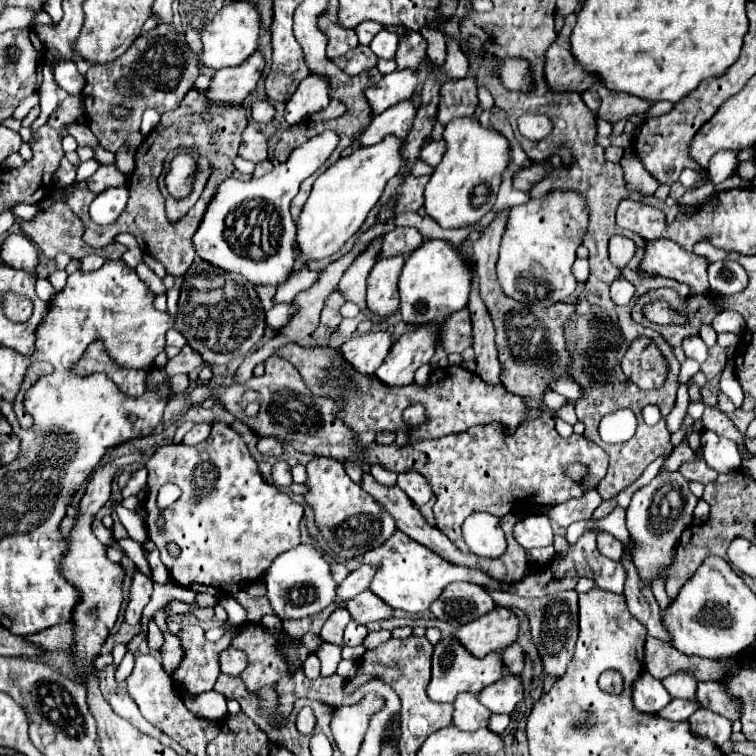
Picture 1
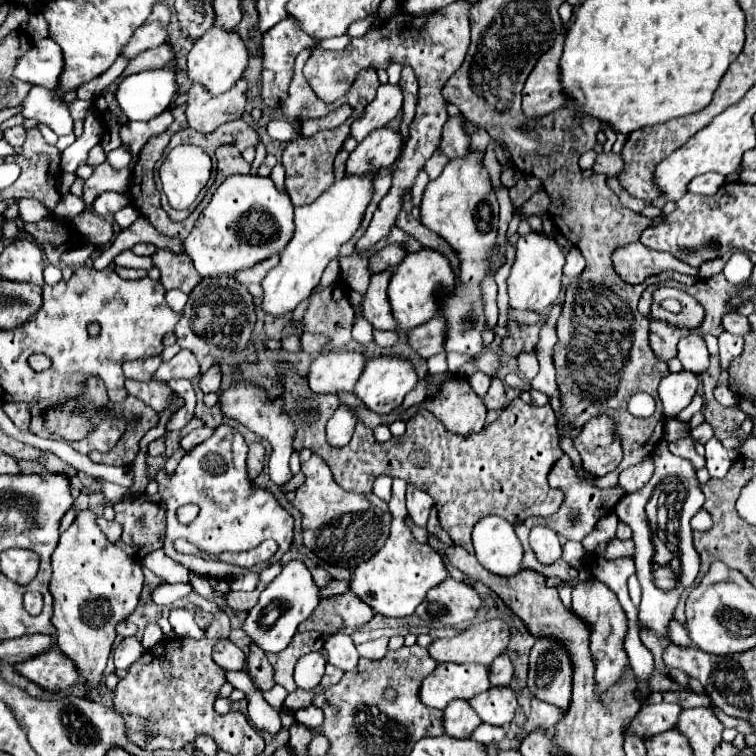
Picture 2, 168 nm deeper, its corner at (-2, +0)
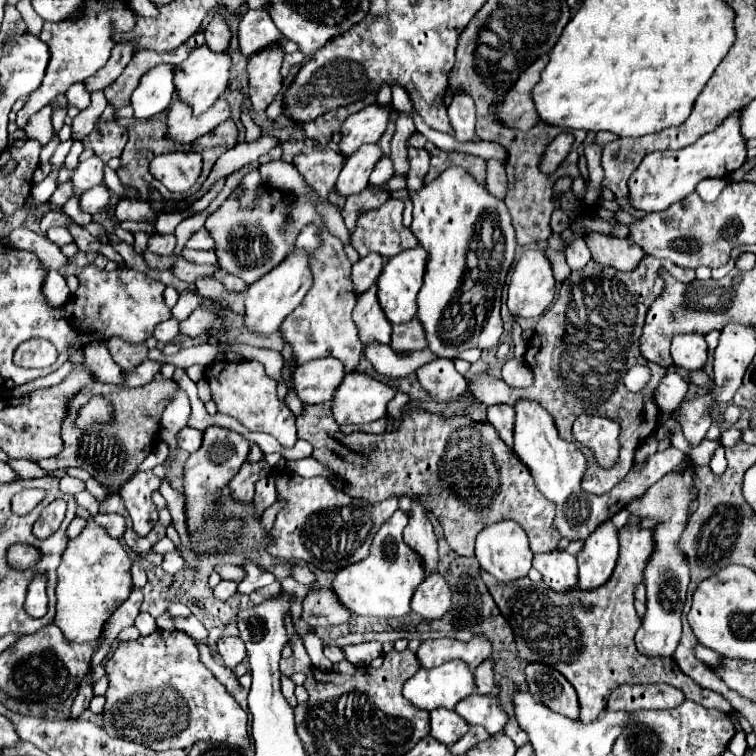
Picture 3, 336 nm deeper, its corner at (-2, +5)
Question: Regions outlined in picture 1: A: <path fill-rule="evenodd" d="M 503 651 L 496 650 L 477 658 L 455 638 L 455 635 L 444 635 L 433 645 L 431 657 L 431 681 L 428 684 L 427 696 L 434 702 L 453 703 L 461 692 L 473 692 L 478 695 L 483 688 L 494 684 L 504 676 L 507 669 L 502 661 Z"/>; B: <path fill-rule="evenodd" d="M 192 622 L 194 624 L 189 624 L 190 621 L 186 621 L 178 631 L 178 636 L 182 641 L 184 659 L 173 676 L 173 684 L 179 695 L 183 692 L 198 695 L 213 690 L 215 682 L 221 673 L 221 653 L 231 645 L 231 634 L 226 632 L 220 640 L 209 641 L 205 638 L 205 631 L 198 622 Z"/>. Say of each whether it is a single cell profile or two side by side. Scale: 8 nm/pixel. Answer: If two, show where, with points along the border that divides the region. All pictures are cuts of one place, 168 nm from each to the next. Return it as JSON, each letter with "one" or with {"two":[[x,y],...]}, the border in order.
{"A":"one","B":"one"}

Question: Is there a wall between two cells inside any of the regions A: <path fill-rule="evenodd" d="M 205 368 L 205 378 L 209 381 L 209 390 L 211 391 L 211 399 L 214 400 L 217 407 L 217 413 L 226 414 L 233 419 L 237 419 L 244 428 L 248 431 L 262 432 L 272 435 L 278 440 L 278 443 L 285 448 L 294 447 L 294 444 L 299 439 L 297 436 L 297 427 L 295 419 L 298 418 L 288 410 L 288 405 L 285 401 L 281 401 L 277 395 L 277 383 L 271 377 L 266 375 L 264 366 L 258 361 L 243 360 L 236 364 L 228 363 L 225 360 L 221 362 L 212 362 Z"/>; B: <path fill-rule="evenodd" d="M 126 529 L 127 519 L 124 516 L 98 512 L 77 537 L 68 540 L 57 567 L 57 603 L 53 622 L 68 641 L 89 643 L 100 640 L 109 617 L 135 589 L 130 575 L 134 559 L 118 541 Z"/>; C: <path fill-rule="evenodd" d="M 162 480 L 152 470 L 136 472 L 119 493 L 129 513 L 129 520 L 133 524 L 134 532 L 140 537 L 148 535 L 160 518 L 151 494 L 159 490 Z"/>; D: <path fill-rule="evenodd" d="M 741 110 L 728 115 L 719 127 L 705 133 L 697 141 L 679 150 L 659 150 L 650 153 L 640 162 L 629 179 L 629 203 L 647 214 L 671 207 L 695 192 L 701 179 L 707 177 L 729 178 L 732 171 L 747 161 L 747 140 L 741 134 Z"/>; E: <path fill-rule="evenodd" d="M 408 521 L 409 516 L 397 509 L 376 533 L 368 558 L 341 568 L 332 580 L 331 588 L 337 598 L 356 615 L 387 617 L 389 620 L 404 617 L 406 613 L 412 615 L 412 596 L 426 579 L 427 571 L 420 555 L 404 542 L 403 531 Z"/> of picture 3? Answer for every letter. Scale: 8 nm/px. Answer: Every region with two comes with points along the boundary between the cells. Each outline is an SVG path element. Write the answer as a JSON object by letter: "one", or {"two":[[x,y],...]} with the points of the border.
{"A":"one","B":{"two":[[91,519],[95,520],[111,536],[118,539]]},"C":"one","D":"one","E":"one"}

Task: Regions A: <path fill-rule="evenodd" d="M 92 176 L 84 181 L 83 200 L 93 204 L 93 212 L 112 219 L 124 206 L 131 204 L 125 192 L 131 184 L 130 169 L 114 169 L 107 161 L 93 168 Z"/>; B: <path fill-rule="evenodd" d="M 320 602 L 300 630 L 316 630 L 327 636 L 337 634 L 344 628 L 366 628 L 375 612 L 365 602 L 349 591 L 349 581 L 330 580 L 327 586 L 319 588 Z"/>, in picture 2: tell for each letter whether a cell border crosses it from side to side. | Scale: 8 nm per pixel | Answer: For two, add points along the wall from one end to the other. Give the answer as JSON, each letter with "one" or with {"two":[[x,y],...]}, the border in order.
{"A":{"two":[[124,193],[113,190],[104,191],[93,200],[93,203]]},"B":{"two":[[348,591],[334,595],[321,598]]}}

